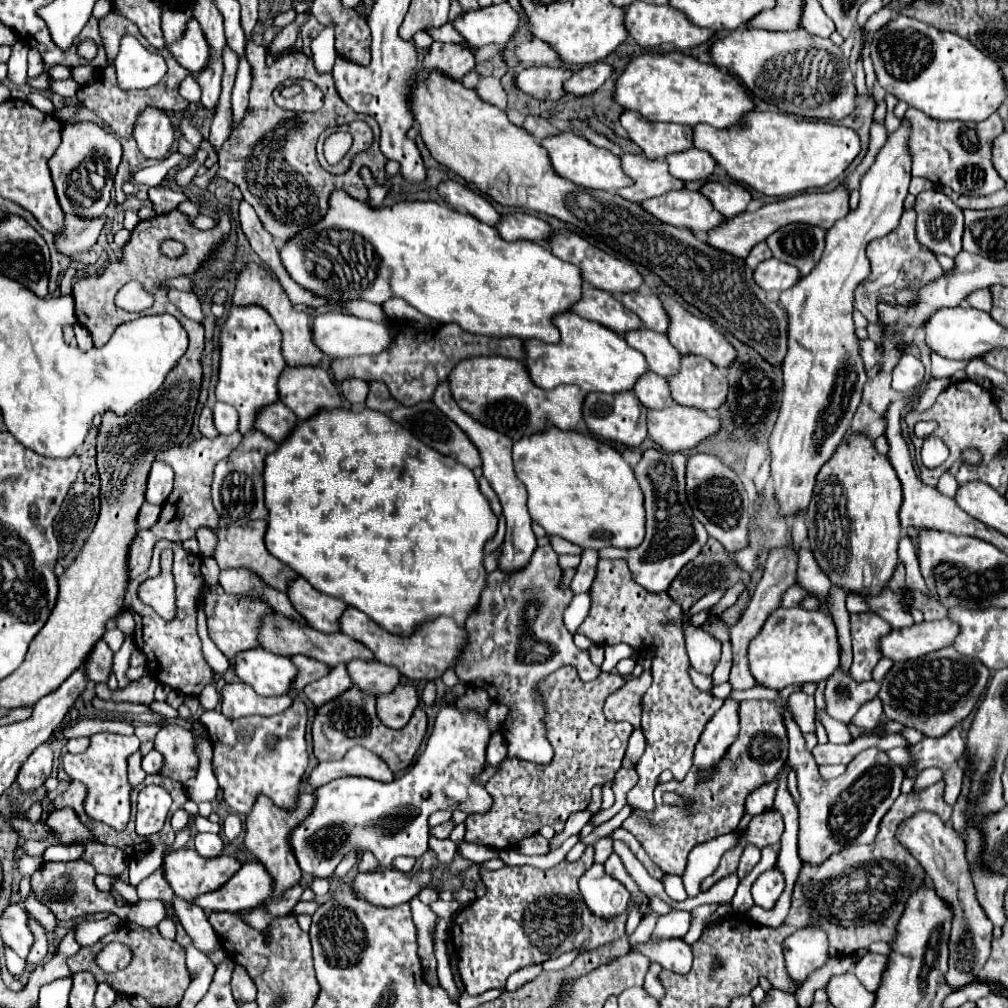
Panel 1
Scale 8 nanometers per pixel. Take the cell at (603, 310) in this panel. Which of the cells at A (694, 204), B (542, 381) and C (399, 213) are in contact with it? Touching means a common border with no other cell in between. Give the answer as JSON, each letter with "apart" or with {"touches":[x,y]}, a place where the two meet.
{"A":"apart","B":{"touches":[595,322]},"C":{"touches":[579,298]}}

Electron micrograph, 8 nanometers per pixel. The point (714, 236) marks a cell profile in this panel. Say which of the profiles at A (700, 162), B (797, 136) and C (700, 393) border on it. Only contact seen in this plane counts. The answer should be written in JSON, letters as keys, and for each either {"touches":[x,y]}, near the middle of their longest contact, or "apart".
{"A":"apart","B":{"touches":[792,195]},"C":"apart"}

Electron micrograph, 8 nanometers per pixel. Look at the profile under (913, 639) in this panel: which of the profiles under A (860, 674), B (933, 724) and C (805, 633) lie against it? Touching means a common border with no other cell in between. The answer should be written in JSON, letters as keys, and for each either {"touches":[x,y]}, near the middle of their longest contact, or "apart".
{"A":{"touches":[878,641]},"B":{"touches":[924,655]},"C":"apart"}

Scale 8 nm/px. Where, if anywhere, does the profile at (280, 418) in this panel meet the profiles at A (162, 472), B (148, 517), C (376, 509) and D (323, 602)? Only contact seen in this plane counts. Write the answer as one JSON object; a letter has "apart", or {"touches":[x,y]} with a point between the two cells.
{"A":"apart","B":"apart","C":{"touches":[289,432]},"D":"apart"}

